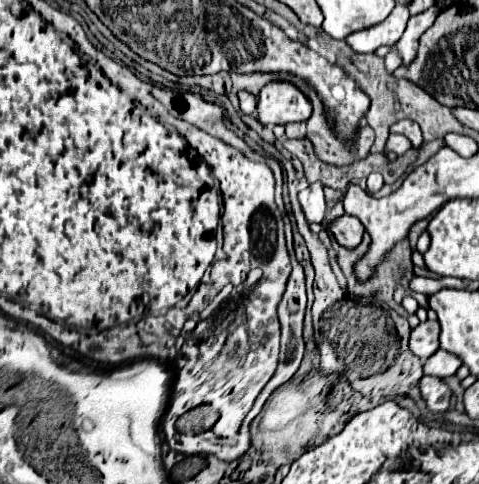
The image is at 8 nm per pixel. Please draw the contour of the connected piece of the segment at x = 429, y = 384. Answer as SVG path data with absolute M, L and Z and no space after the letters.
M423 376L419 386L421 386L421 396L427 402L429 410L443 412L443 410L449 408L451 390L449 390L449 386L441 378L437 378L437 376Z

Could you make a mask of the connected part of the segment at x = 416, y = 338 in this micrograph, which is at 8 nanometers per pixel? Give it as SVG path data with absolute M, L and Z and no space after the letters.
M427 320L421 322L411 332L411 352L419 358L429 358L439 350L439 322Z

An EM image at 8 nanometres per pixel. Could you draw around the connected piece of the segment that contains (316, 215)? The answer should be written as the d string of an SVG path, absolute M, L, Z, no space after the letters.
M313 182L307 188L299 192L299 202L305 212L305 218L309 222L323 222L325 218L325 196L323 196L323 184Z

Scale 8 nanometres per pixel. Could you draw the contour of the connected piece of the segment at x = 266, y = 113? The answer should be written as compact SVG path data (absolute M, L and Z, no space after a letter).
M271 82L259 94L257 120L265 126L305 122L311 112L311 100L291 82Z

